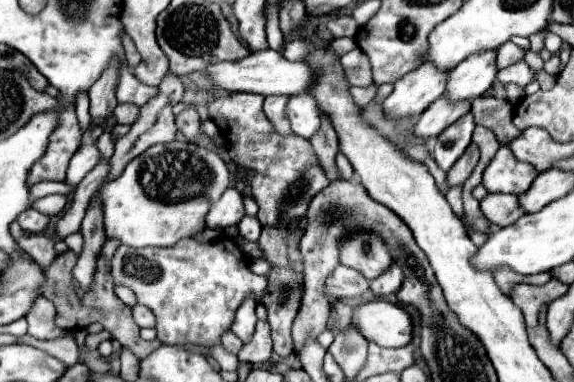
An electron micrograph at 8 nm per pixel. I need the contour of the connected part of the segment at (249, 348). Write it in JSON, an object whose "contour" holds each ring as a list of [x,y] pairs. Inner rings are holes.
{"contour":[[[266,321],[256,323],[256,331],[248,343],[242,345],[238,359],[248,361],[252,365],[270,361],[272,357],[272,339],[270,339],[270,325]]]}

